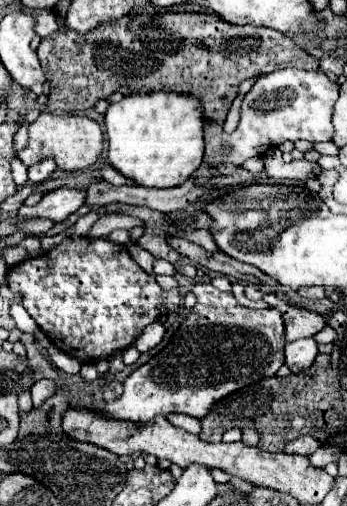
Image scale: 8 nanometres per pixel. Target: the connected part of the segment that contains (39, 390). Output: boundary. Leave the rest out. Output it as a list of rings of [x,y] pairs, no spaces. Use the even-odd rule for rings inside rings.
[[[48,379],[36,381],[32,385],[32,403],[34,403],[34,407],[40,407],[54,393],[54,389],[56,389],[56,385],[52,381],[48,381]]]

